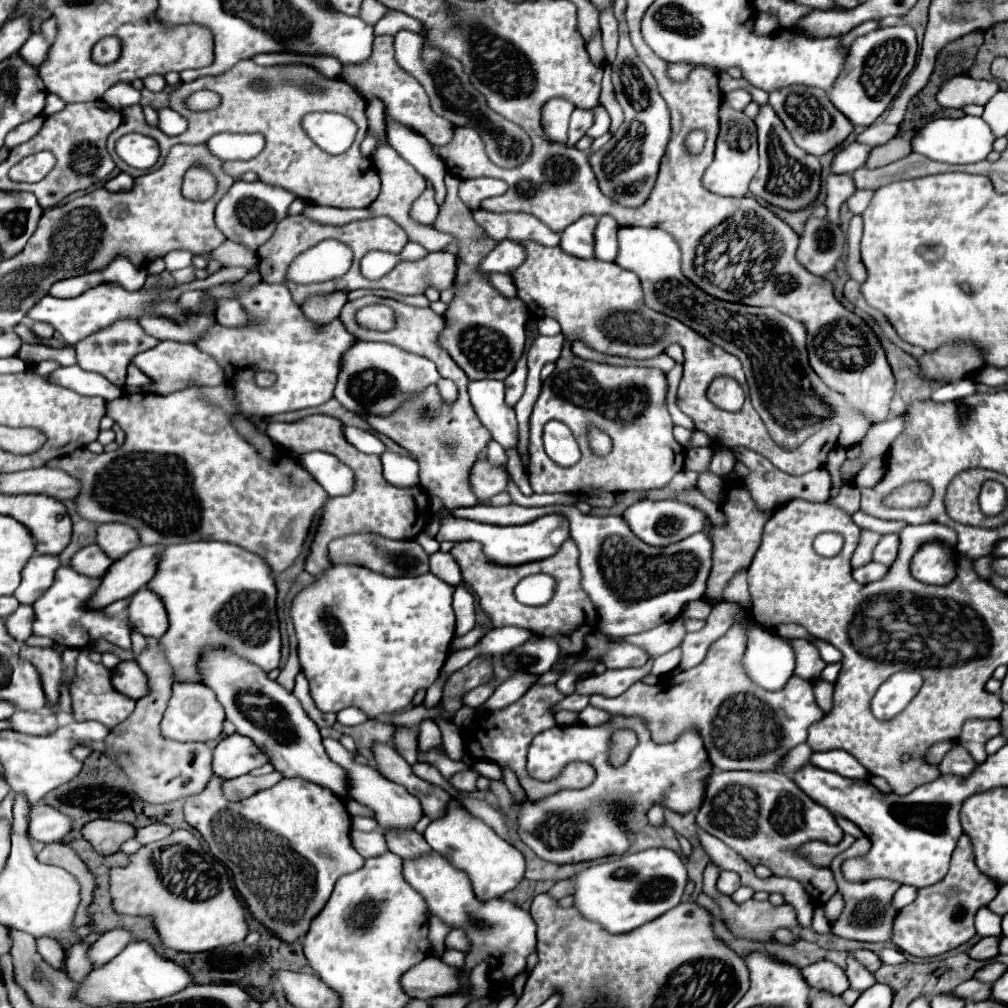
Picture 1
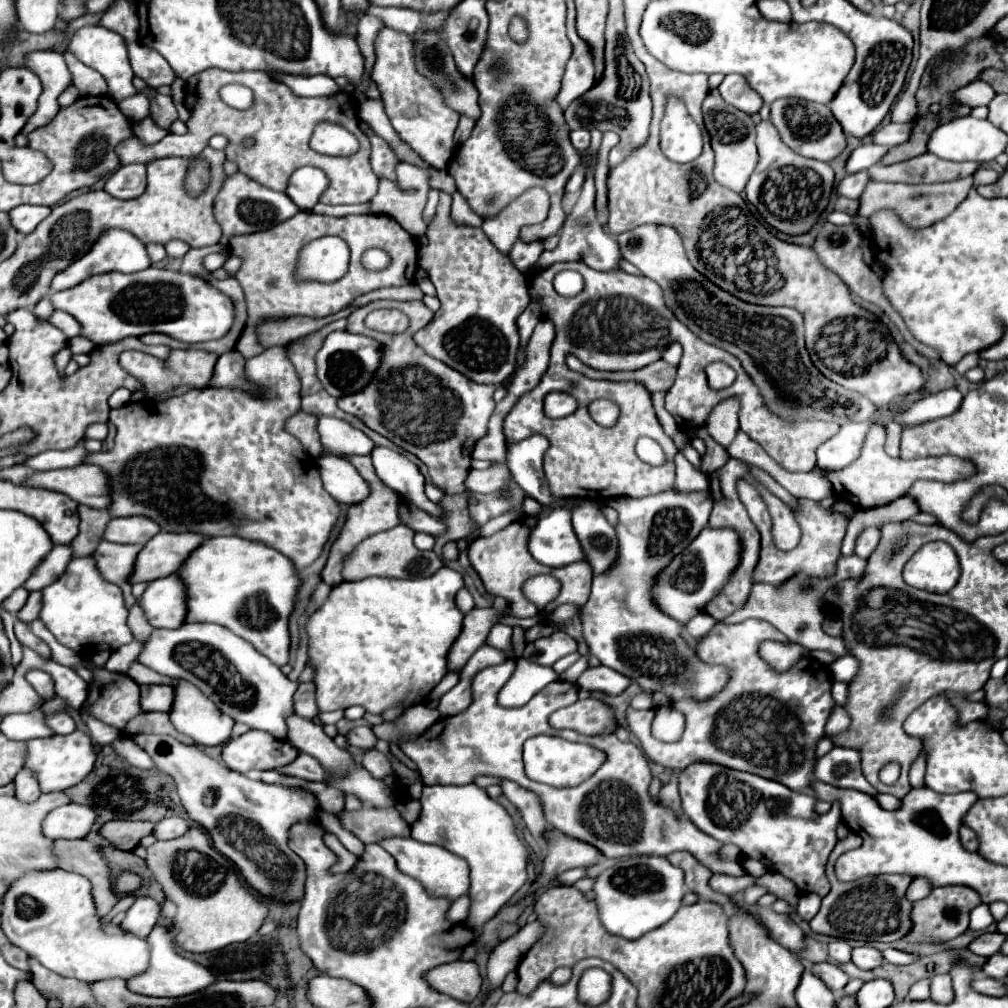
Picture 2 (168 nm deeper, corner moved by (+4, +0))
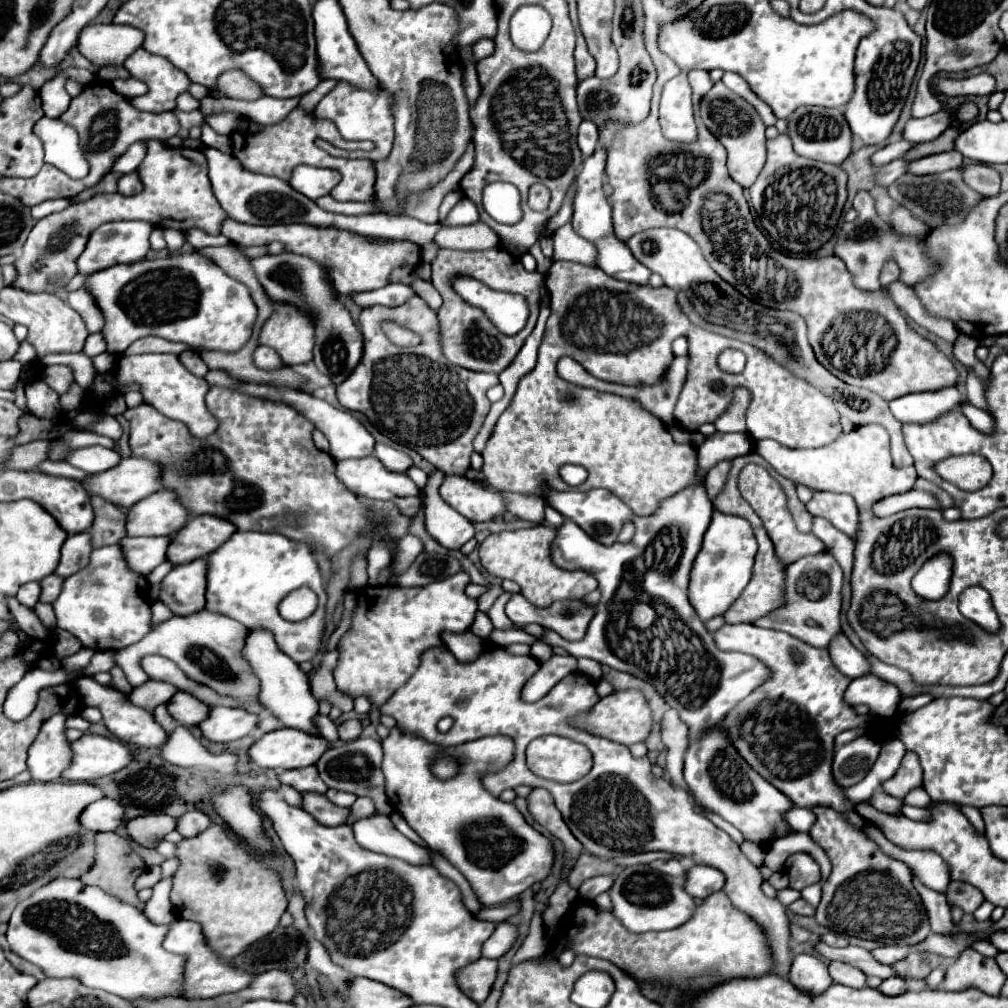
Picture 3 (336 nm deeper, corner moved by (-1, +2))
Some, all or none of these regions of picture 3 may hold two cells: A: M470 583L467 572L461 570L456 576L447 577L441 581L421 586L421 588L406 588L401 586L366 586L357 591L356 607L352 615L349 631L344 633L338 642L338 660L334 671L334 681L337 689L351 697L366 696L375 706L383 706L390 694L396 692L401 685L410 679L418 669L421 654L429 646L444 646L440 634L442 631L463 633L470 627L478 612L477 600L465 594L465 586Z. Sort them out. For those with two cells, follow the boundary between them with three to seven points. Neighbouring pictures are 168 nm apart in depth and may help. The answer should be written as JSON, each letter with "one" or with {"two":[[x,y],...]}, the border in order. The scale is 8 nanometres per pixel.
{"A":"one"}

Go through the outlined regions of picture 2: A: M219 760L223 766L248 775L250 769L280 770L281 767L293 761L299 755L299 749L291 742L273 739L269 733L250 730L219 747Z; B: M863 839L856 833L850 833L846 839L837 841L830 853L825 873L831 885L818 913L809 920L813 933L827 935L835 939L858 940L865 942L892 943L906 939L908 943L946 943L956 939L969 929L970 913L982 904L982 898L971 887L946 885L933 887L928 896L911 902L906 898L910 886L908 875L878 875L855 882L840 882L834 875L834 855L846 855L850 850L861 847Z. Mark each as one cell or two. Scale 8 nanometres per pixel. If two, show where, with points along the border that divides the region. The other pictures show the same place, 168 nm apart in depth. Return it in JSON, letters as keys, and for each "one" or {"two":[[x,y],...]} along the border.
{"A":"one","B":{"two":[[913,902],[909,912],[911,926],[903,938]]}}

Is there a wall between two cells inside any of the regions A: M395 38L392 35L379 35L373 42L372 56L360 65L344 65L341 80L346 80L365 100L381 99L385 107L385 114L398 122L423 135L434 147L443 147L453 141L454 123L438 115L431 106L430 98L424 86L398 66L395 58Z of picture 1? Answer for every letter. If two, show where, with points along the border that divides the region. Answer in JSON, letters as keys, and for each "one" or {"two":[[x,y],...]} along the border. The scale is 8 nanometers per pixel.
{"A":"one"}

